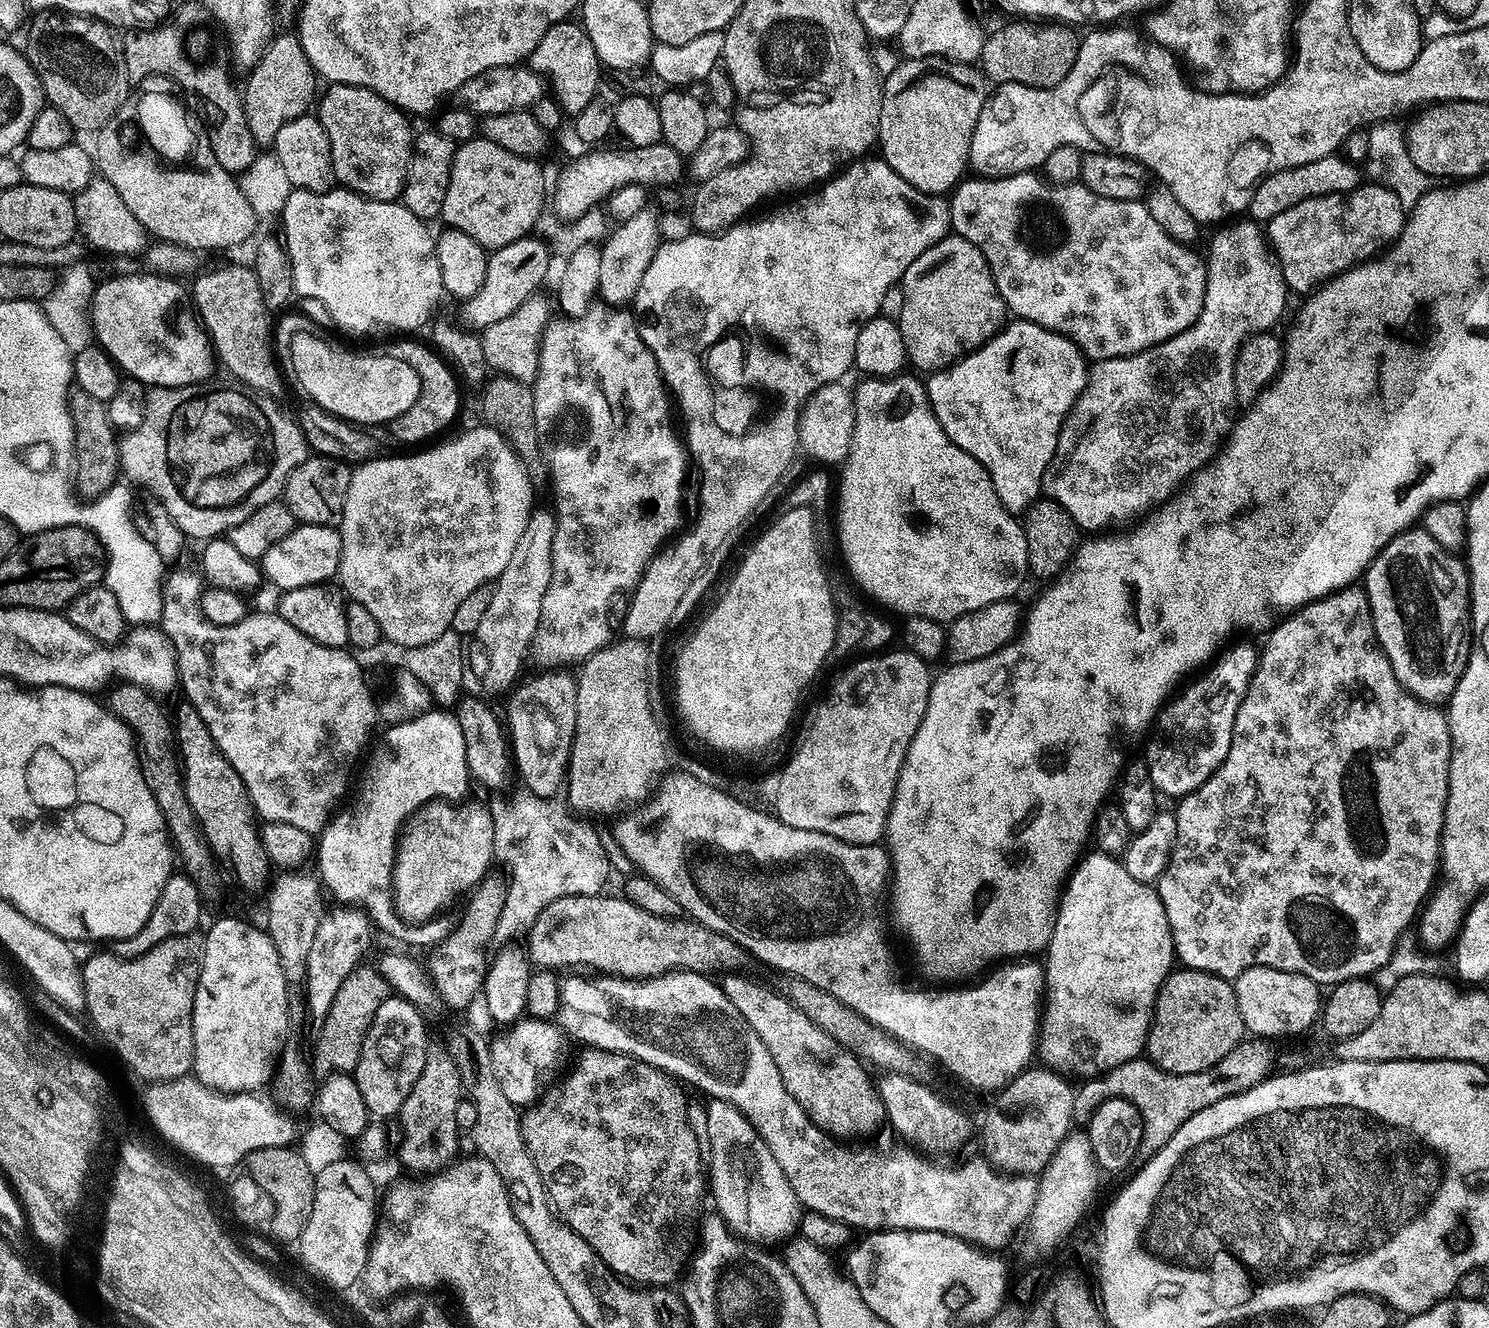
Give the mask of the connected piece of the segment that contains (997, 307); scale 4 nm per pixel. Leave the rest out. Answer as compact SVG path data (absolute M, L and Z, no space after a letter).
M949 234L914 258L906 270L902 287L905 298L898 325L907 363L921 368L916 369L921 373L951 368L962 357L982 347L1006 323L1004 299L998 294L982 250L961 236Z

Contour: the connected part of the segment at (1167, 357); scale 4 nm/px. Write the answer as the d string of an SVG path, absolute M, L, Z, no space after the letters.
M1251 218L1245 220L1237 219L1235 222L1225 223L1217 227L1216 233L1212 236L1212 241L1208 244L1206 251L1206 263L1208 265L1208 281L1206 282L1206 294L1204 295L1204 308L1200 311L1200 316L1182 334L1170 338L1166 342L1156 344L1153 348L1142 350L1133 356L1119 356L1109 360L1097 360L1089 367L1088 381L1080 396L1074 402L1068 412L1068 417L1064 419L1064 425L1058 434L1058 446L1054 450L1054 458L1044 475L1042 492L1049 500L1056 500L1074 518L1077 529L1096 528L1092 530L1102 530L1106 524L1114 524L1118 520L1128 520L1138 512L1143 513L1143 508L1157 505L1163 501L1178 485L1187 481L1196 469L1203 467L1216 455L1221 447L1222 441L1227 437L1238 412L1238 405L1235 396L1235 370L1236 360L1240 348L1246 343L1253 333L1266 332L1276 327L1276 319L1284 312L1284 303L1290 297L1290 289L1284 282L1284 275L1279 263L1270 251L1270 245L1266 239L1266 232L1257 221Z

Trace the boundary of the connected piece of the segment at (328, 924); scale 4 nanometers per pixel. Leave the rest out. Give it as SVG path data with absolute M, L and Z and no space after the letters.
M336 906L338 908L325 911L320 917L320 925L314 934L314 946L310 946L310 958L308 959L308 978L306 981L306 1008L316 1018L323 1018L330 1010L330 1002L334 1002L334 994L342 987L342 982L361 963L364 951L372 944L372 932L374 925L369 919L368 913L360 906Z

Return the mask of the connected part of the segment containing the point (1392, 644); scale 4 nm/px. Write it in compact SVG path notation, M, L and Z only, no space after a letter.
M1413 526L1406 532L1399 532L1373 558L1372 565L1370 565L1368 571L1362 577L1362 587L1370 602L1372 621L1376 631L1376 643L1379 644L1382 651L1386 654L1386 658L1398 678L1398 682L1411 696L1415 696L1416 699L1424 701L1429 706L1440 706L1451 700L1458 682L1464 676L1464 667L1468 664L1468 655L1472 652L1472 598L1468 586L1468 570L1465 561L1459 555L1447 552L1442 546L1438 546L1438 542L1434 542L1434 538L1430 538L1430 534L1425 532L1423 527Z

